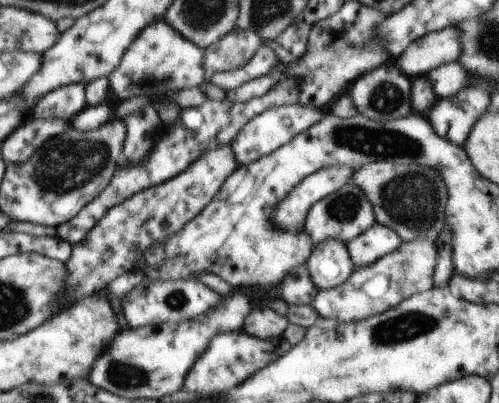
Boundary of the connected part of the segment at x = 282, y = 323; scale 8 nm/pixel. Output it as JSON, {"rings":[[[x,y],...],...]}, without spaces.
{"rings":[[[267,307],[257,308],[248,316],[244,330],[251,335],[268,340],[282,337],[289,324],[287,315],[283,317]]]}

